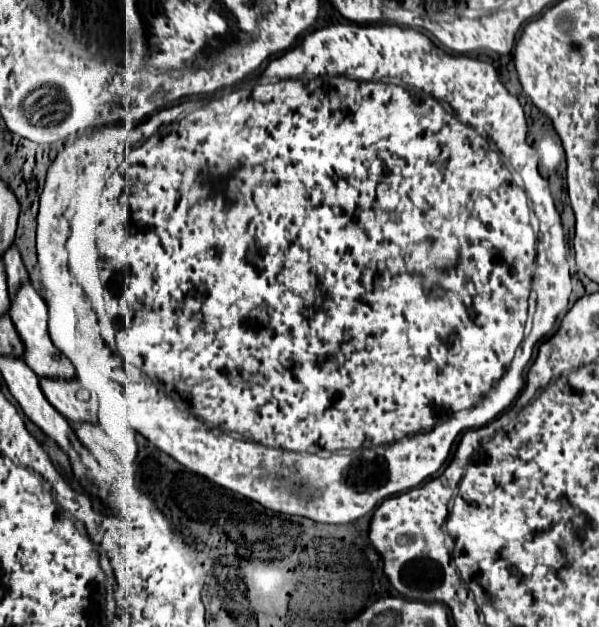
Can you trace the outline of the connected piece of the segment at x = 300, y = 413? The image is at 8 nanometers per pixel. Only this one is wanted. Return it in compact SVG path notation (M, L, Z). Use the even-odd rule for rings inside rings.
M337 23L330 24L327 28L309 32L303 42L299 46L295 46L293 50L289 50L287 54L283 54L281 58L273 60L261 74L261 80L275 80L269 84L253 84L247 88L239 88L233 90L229 94L219 96L217 100L211 102L203 102L201 106L191 106L189 110L185 110L185 106L175 106L175 108L167 108L167 116L165 116L165 106L159 108L155 114L147 116L145 120L133 124L133 126L125 126L125 124L111 124L115 126L102 125L87 132L83 132L82 136L70 140L71 145L67 143L54 142L53 144L35 144L36 166L35 178L39 182L41 189L41 204L39 204L39 214L37 214L37 228L45 230L45 234L37 234L37 252L39 252L39 266L41 264L65 264L65 242L69 236L69 222L75 214L75 202L71 202L71 194L77 196L79 192L79 178L71 178L71 171L74 171L74 163L83 164L87 168L89 174L93 174L95 170L105 170L111 168L111 176L121 176L121 182L117 182L117 198L101 198L101 206L97 212L99 218L99 226L97 226L97 250L101 254L101 266L105 266L105 274L109 274L109 282L105 282L105 308L109 318L113 320L115 332L117 332L117 348L123 356L125 362L125 372L121 378L121 384L125 388L125 398L129 400L129 420L131 426L145 436L151 444L155 444L159 450L163 450L165 454L169 454L171 458L175 458L179 464L183 464L185 468L189 468L191 472L197 472L205 478L209 478L211 482L215 482L217 486L229 488L245 498L251 498L255 502L259 502L261 506L273 510L273 512L285 512L291 516L305 516L311 518L315 522L323 522L323 524L349 524L353 520L363 518L365 514L369 514L371 510L375 510L375 506L379 506L383 500L387 500L393 494L411 490L419 484L423 484L427 478L435 476L439 472L439 468L445 464L451 446L455 442L455 438L465 432L465 430L473 430L473 428L481 428L487 422L491 422L495 416L500 415L519 396L519 392L525 386L525 368L533 356L533 348L539 340L543 340L547 334L551 334L557 324L561 314L565 314L569 310L569 296L571 296L571 274L569 274L569 264L567 264L567 250L565 250L565 234L563 226L561 226L561 218L559 212L555 208L553 196L549 192L549 184L545 178L541 178L541 174L537 172L537 154L535 150L527 144L527 120L523 114L523 108L519 104L519 100L515 96L511 96L505 86L499 82L499 78L495 76L495 68L489 62L483 60L475 60L475 58L467 58L467 56L451 56L445 50L433 46L433 42L411 30L411 28L403 28L397 24L379 24L379 26L359 26L356 23ZM323 74L345 74L345 76L335 76L335 78L313 78L313 76L323 76ZM381 78L399 78L409 86L403 84L395 84L395 82L357 82L357 80L381 80ZM443 102L447 102L455 114L463 114L463 122L449 112ZM531 291L537 292L537 310L533 316L533 328L529 332L529 336L523 338L523 326L525 326L528 316L528 298Z

